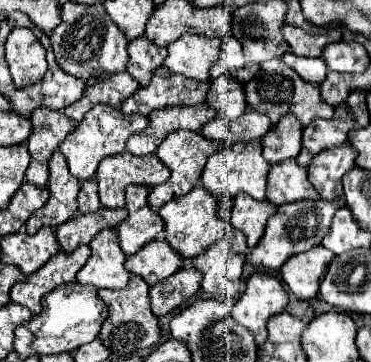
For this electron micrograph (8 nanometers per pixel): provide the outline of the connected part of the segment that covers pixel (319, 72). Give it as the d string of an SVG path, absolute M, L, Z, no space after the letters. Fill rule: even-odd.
M285 53L281 57L289 67L293 67L301 79L309 81L309 83L321 83L327 77L327 67L323 63L323 59L307 59L307 57L297 57L293 53Z

